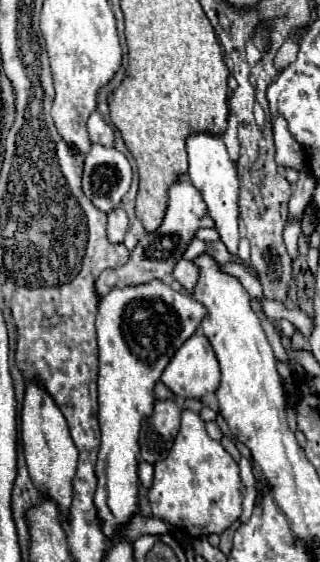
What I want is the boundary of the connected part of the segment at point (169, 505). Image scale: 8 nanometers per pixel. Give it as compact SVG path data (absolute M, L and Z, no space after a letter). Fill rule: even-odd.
M183 410L181 430L169 456L155 464L155 480L149 490L153 516L173 524L193 538L209 536L211 532L221 534L241 516L239 486L239 466L219 442L207 436L205 422L199 414Z

